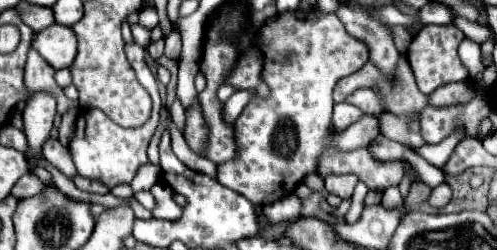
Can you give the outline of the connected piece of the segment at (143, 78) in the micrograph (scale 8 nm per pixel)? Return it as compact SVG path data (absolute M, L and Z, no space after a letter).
M127 45L125 53L127 53L127 57L131 57L131 67L137 73L139 83L143 83L143 87L151 95L151 101L153 101L151 117L141 127L125 129L125 127L117 125L115 121L111 121L101 109L85 109L77 117L77 131L75 131L73 141L69 143L69 153L71 153L77 173L81 173L83 177L89 177L89 179L99 179L109 189L115 187L117 183L131 183L137 167L147 163L147 145L151 141L151 135L155 133L155 127L159 121L159 109L161 109L157 81L145 63L145 49L139 45Z

